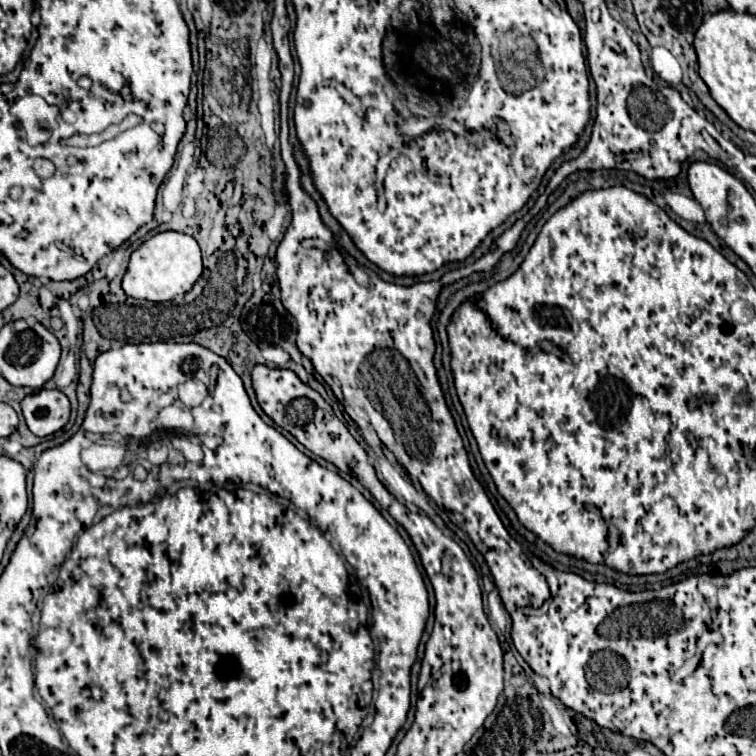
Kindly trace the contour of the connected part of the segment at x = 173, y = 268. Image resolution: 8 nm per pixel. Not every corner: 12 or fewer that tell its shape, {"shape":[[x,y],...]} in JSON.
{"shape":[[164,231],[132,253],[126,295],[160,303],[202,275],[196,239]]}

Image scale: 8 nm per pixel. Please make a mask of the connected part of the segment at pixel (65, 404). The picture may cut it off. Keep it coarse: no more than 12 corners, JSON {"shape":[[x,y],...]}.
{"shape":[[54,389],[24,397],[22,413],[36,437],[68,423],[70,401]]}

